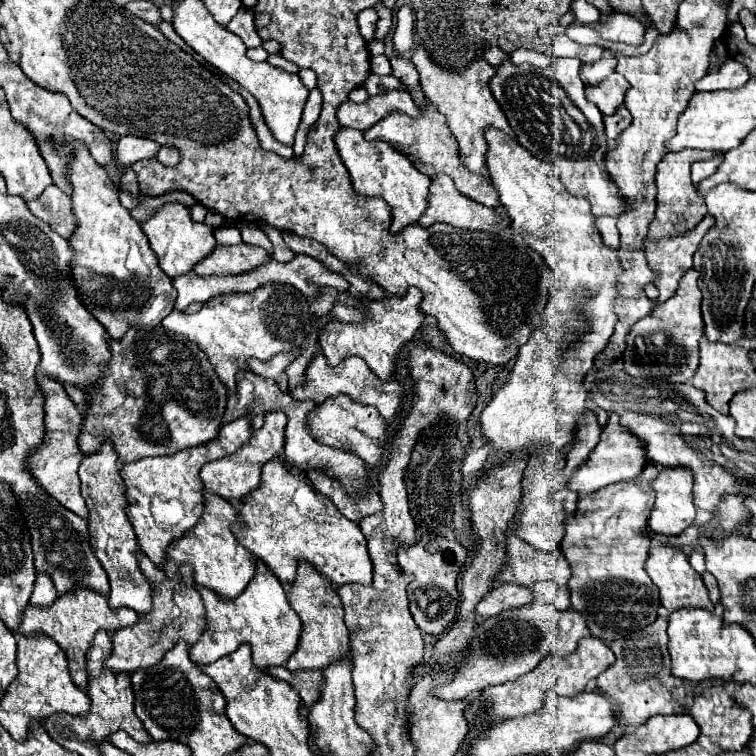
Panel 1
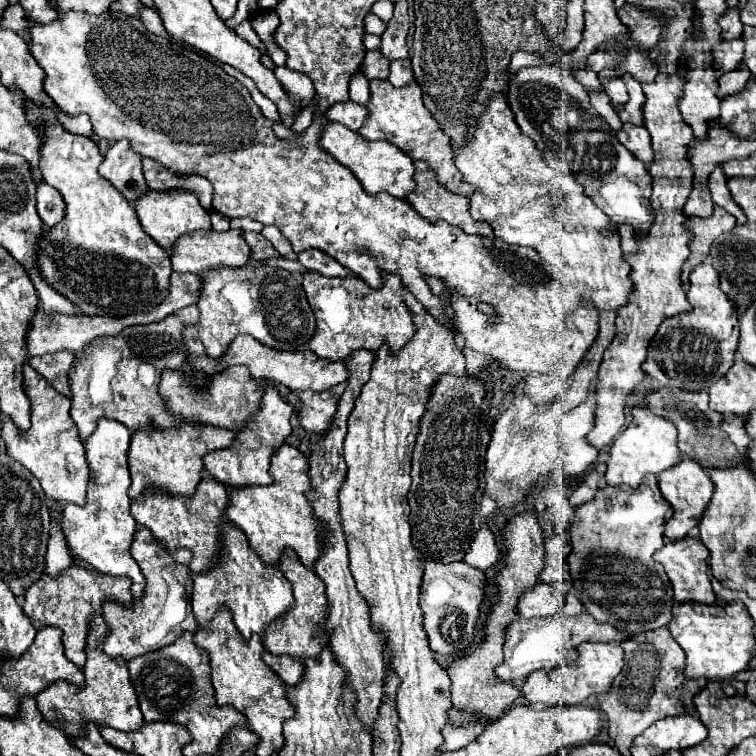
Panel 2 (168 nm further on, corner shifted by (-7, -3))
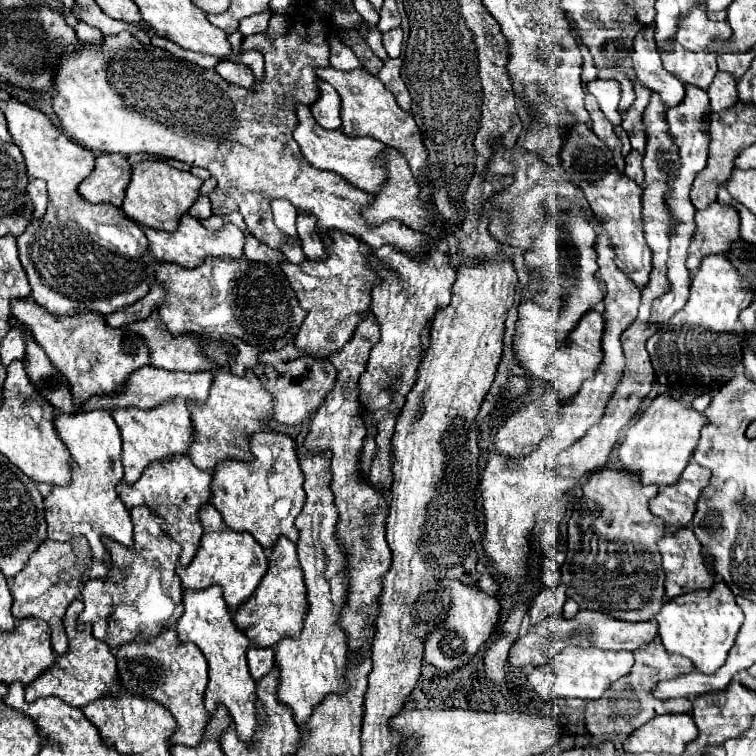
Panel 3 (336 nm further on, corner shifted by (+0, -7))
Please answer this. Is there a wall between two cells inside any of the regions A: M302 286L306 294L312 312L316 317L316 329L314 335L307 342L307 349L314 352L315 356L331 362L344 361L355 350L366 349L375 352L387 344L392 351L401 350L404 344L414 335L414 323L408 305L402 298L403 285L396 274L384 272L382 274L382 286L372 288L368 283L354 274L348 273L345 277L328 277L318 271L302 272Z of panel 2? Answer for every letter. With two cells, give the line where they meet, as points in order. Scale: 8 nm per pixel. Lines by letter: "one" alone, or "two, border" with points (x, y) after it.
A: one

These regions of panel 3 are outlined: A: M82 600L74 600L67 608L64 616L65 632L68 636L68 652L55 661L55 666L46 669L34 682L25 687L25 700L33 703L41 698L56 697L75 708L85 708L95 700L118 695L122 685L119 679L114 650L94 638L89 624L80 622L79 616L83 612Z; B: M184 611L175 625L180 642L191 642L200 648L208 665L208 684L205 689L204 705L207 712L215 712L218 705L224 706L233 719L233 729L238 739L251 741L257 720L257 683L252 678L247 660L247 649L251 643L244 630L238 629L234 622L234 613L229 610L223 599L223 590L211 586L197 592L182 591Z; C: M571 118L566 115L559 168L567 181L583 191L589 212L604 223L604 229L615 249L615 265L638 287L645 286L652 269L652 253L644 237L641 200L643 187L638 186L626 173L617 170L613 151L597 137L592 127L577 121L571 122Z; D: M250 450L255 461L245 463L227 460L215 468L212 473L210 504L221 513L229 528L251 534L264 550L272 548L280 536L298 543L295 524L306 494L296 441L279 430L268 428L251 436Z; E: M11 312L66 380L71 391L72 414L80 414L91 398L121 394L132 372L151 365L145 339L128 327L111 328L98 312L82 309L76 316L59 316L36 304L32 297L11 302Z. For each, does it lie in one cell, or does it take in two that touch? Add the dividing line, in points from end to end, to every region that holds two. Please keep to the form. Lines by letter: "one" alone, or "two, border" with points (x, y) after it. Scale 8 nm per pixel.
A: one
B: one
C: one
D: one
E: one

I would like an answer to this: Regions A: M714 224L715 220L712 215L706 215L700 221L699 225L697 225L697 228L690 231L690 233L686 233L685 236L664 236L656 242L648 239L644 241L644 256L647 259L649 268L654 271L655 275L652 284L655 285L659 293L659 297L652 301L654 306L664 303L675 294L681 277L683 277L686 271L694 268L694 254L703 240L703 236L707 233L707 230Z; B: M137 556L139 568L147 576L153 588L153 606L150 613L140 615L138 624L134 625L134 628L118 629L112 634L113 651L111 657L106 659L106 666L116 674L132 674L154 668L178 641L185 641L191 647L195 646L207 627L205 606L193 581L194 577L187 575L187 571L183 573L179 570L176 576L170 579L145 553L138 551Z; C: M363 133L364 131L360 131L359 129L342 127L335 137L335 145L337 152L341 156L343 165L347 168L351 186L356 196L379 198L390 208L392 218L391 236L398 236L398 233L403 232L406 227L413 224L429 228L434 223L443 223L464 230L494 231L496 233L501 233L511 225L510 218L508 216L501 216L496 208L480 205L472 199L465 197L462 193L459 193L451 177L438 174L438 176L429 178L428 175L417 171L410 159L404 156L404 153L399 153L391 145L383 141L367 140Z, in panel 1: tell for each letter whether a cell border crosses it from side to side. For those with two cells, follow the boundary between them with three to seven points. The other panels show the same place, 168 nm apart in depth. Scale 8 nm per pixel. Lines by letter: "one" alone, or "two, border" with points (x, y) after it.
A: one
B: one
C: two, border (432, 178), (428, 192), (428, 202), (425, 211), (418, 219), (418, 223)

